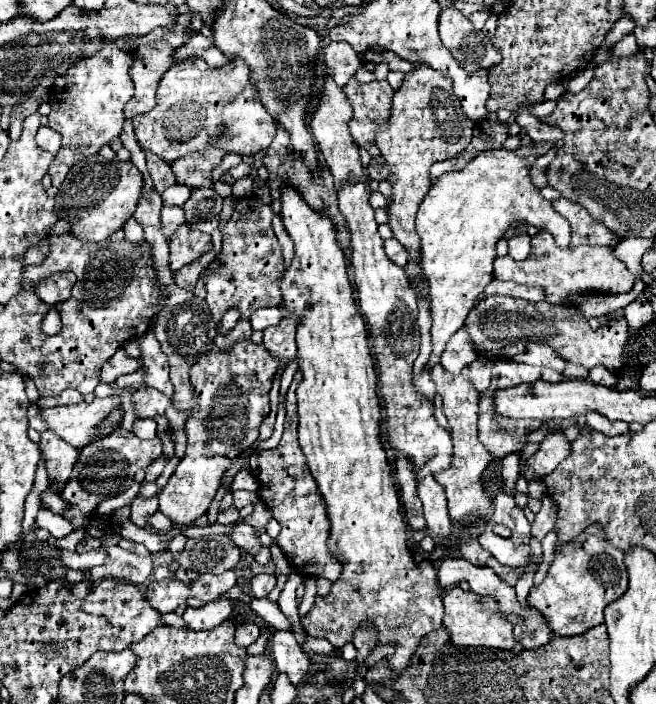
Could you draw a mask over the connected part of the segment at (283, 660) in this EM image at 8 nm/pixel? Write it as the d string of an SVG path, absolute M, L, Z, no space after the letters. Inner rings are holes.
M270 629L268 649L270 649L272 661L276 663L276 669L288 673L294 685L300 685L308 671L308 657L298 647L294 633L282 631L282 629Z

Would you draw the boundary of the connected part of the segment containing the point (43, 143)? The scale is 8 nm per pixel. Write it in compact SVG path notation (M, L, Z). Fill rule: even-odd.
M40 127L38 133L36 133L36 143L38 143L38 147L56 155L60 145L62 145L62 137L56 131L52 131L50 127Z

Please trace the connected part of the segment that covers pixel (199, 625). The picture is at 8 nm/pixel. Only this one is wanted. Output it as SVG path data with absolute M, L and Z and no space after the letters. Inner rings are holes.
M220 599L220 601L210 601L200 609L188 607L182 615L184 623L194 629L194 631L204 631L204 629L214 629L218 627L226 617L232 615L234 603L230 599Z

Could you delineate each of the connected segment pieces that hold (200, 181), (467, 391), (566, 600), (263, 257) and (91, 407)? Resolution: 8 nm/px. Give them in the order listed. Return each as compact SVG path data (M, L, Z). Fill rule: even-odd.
M208 149L206 153L190 153L174 161L172 171L176 175L176 183L188 187L214 187L212 167L220 163L220 157L226 155L222 149Z
M434 365L430 369L430 377L436 383L436 393L442 397L444 403L444 415L450 423L450 435L452 435L452 465L446 473L440 473L436 481L444 485L446 499L448 499L448 511L450 519L462 525L462 539L458 543L460 555L472 563L472 565L486 565L492 555L484 551L478 543L480 533L484 531L488 519L494 513L494 501L490 499L490 491L484 487L484 471L492 463L492 455L482 447L478 441L478 405L480 405L480 393L472 387L468 381L468 369L464 369L460 375L450 375L442 369L442 365ZM468 517L474 517L468 521Z
M590 525L574 541L568 541L568 543L562 543L556 547L554 561L548 569L548 575L542 581L542 585L532 587L532 591L528 595L528 603L534 605L544 615L548 627L556 635L572 637L572 635L580 635L580 633L600 625L604 621L602 611L604 611L606 603L618 599L626 591L626 587L628 587L628 575L626 575L626 565L624 565L624 551L610 545L602 525Z
M244 197L236 201L234 215L222 229L222 267L214 273L208 273L204 279L207 291L205 300L217 326L220 325L224 313L232 307L238 309L242 319L250 319L252 311L260 307L279 306L282 301L278 277L284 271L284 259L270 225L272 215L274 213L270 205L264 205L256 197Z
M116 395L106 399L94 399L92 403L78 403L66 407L50 407L40 409L40 419L46 421L48 429L54 431L60 439L70 443L72 447L84 447L90 441L104 437L96 427L108 417L110 411L120 407L120 399Z

